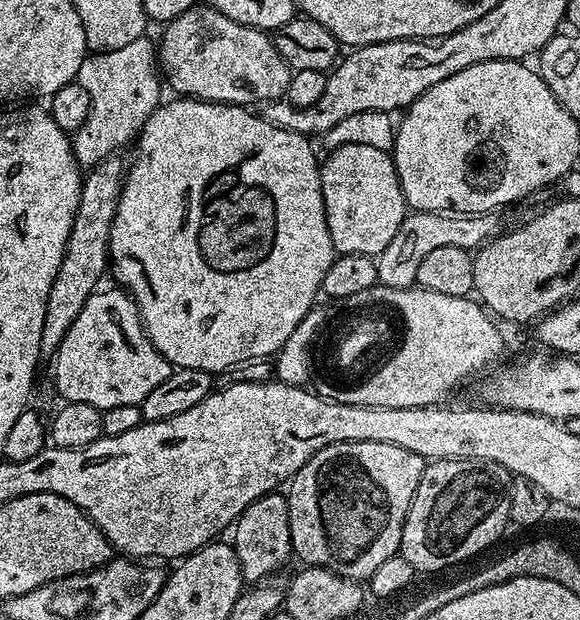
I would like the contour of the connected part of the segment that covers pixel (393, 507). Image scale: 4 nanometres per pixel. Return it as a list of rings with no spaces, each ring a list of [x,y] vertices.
[[[338,441],[317,451],[317,455],[310,457],[295,472],[285,489],[291,553],[299,556],[304,566],[316,565],[350,581],[366,582],[373,571],[385,563],[385,559],[400,552],[403,524],[424,468],[424,457],[413,455],[413,451],[405,451],[405,447],[397,447],[393,443]]]

